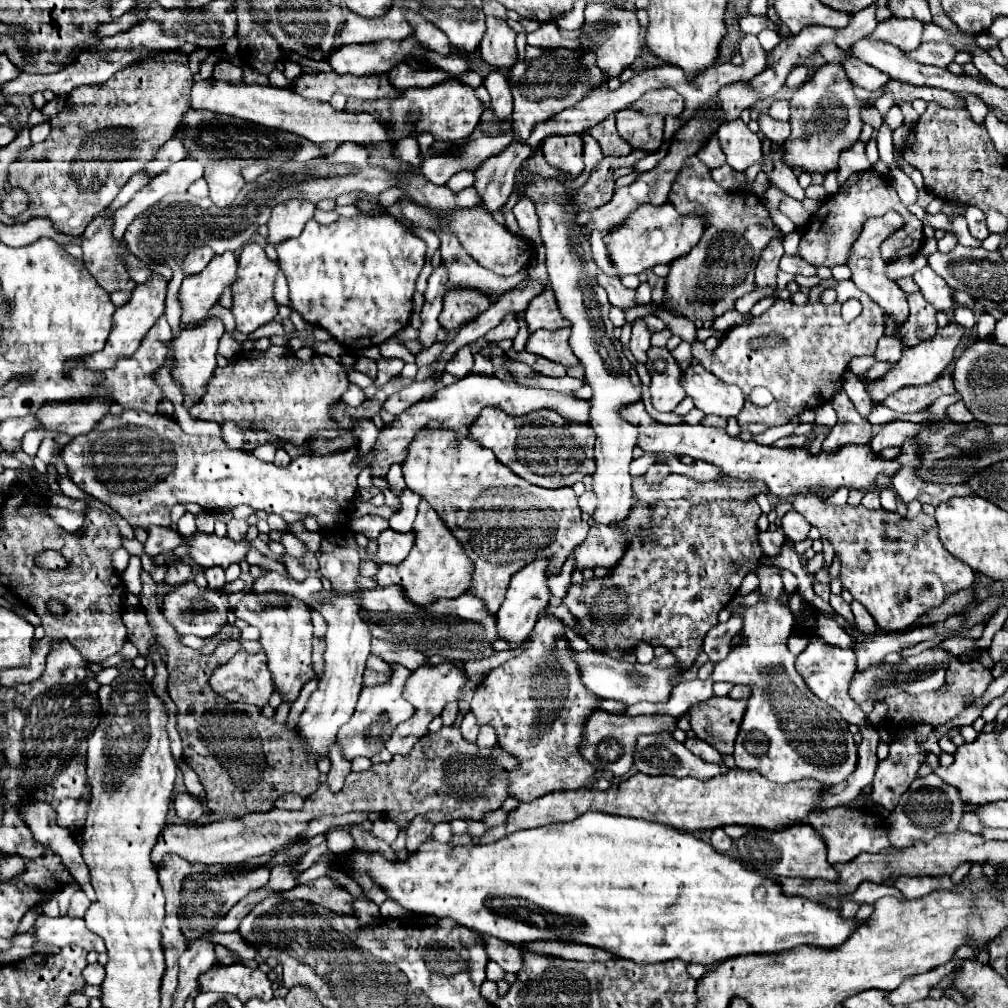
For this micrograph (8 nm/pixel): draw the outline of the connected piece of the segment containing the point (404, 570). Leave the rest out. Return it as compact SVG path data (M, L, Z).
M420 501L412 531L416 535L416 543L408 553L408 559L394 567L378 565L374 581L380 587L400 585L404 589L404 597L414 605L430 605L438 599L454 599L466 593L472 581L472 561L466 557L466 551L460 549L460 543L456 543L456 537L448 531L448 527L440 523L440 517L432 511L432 507L428 507L428 503Z

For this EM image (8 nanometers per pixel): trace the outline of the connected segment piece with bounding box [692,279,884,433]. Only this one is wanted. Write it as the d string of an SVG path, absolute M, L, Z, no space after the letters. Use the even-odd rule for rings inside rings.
M826 279L818 287L810 289L810 297L804 307L798 307L798 305L792 305L792 303L780 299L766 313L762 313L760 317L754 317L750 325L738 325L738 327L730 329L714 353L708 353L704 349L704 343L694 343L692 353L700 361L700 365L704 365L708 371L712 371L722 381L738 385L744 393L750 393L754 387L762 385L774 395L774 401L770 403L770 407L758 407L758 405L754 407L748 401L738 419L742 429L746 429L750 433L762 433L768 427L784 425L790 417L798 415L800 411L804 411L808 407L818 407L824 401L828 401L830 395L834 395L836 391L842 389L842 373L846 371L850 359L856 355L874 355L876 343L882 335L884 335L884 313L880 311L880 307L876 307L876 303L872 303L852 281ZM828 287L838 291L838 301L830 307L820 303L820 295ZM850 297L856 297L864 309L858 319L854 319L852 323L846 323L840 317L840 307Z

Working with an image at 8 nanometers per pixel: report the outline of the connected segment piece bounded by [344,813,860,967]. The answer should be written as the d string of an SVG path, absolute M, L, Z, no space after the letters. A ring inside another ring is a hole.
M584 813L580 819L574 819L572 823L558 823L558 825L548 825L548 827L538 827L538 829L528 829L528 831L516 831L510 833L494 843L488 845L458 845L452 847L448 843L440 843L436 839L428 839L420 845L418 853L410 853L406 863L390 863L386 859L380 859L380 855L364 855L364 851L356 849L354 853L348 855L346 859L346 869L350 873L366 873L374 879L376 885L384 889L384 893L400 903L402 907L418 913L418 915L434 915L438 919L450 917L456 923L464 927L472 927L474 931L480 931L484 935L498 937L506 943L522 943L522 941L536 941L536 939L558 939L558 941L576 941L592 947L600 947L608 953L612 953L618 959L630 959L636 963L660 963L660 961L670 961L670 959L682 959L686 963L702 963L702 965L712 965L712 963L722 963L726 959L738 957L738 955L778 955L782 951L790 951L798 945L814 945L822 949L834 949L842 945L856 929L858 929L858 919L844 919L838 909L830 909L824 903L816 903L812 899L804 897L790 897L784 895L782 885L776 879L762 877L754 871L748 871L738 859L728 857L718 853L712 845L696 839L692 833L676 831L674 827L662 825L662 823L650 822L642 819L624 819L616 815L604 815L604 813Z

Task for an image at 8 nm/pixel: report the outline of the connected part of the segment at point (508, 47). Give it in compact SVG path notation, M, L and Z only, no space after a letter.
M486 17L486 27L486 35L480 43L482 61L498 69L510 69L518 61L516 31L496 17Z

